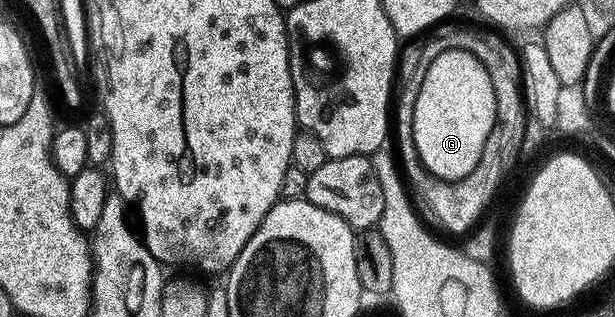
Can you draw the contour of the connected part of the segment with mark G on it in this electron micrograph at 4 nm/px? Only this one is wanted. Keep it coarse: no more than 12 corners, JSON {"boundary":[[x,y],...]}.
{"boundary":[[471,48],[430,63],[414,147],[461,181],[497,128],[498,94]]}

